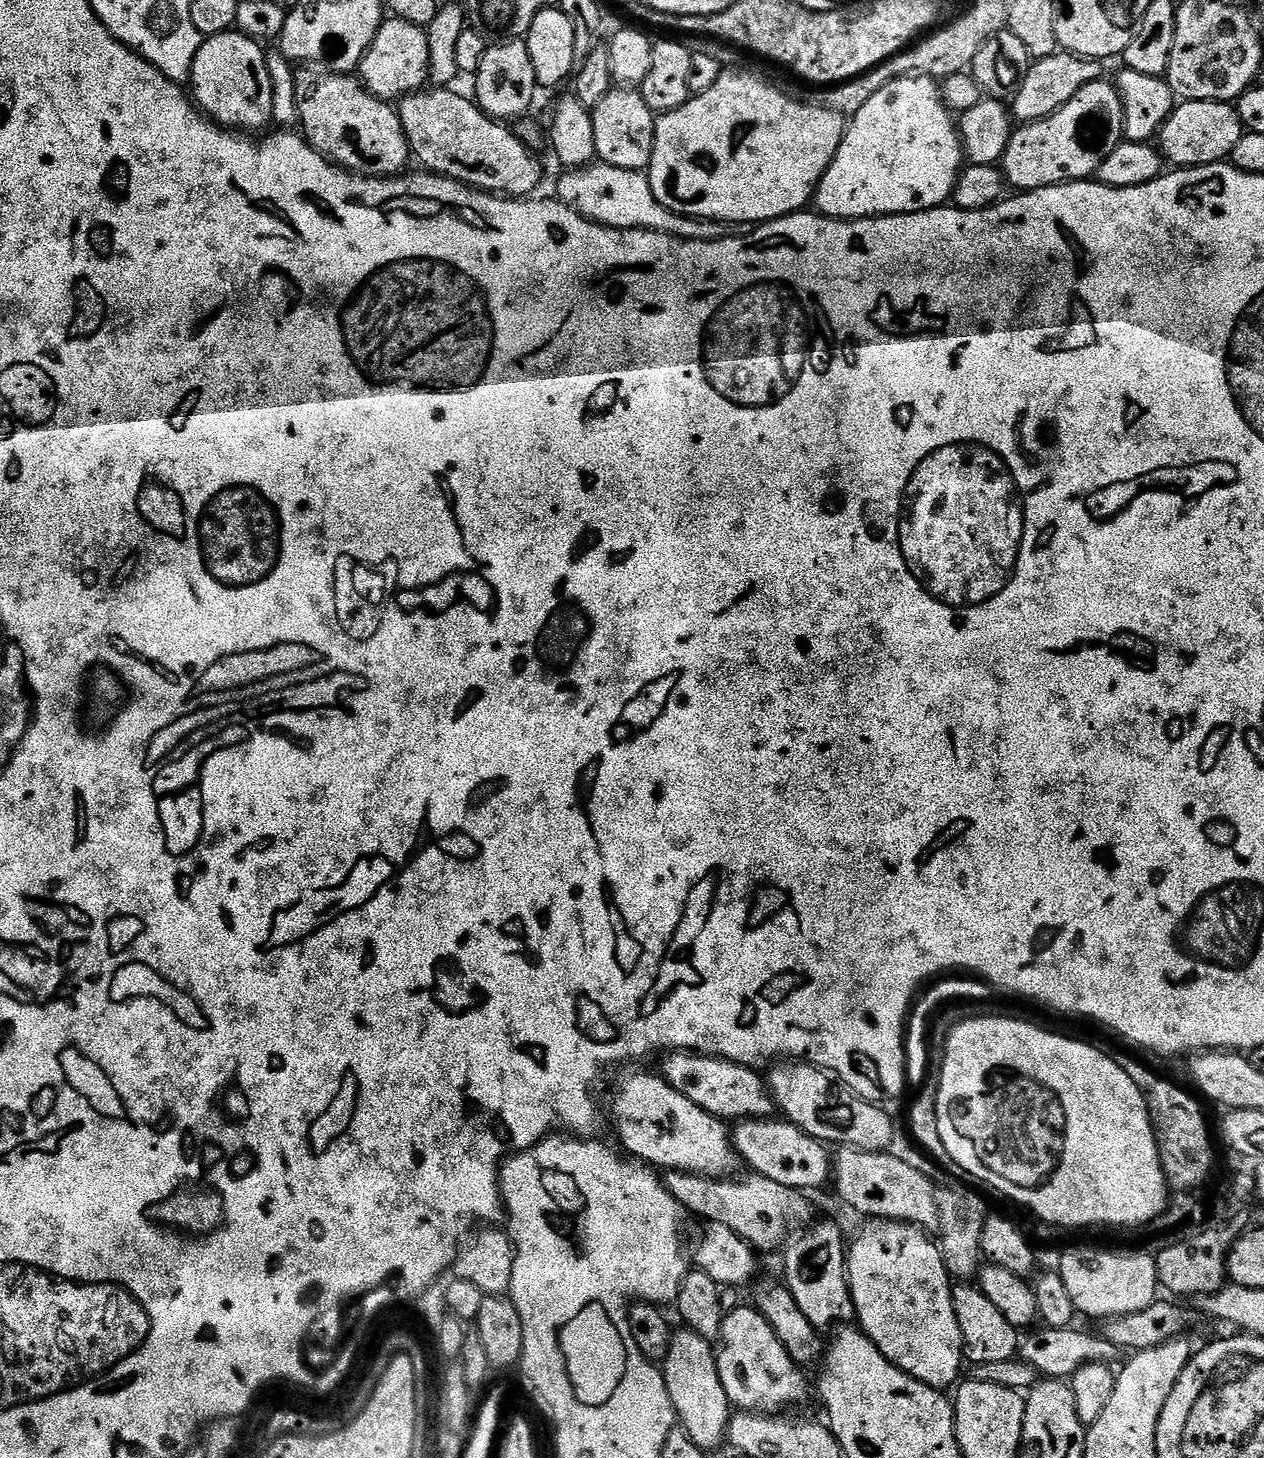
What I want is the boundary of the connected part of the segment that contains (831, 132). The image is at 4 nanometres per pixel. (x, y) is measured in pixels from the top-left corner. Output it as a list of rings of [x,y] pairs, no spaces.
[[[724,70],[704,93],[693,95],[678,110],[670,110],[656,116],[654,150],[652,151],[652,160],[646,169],[646,175],[654,190],[654,198],[658,198],[658,202],[662,202],[662,206],[680,212],[683,216],[695,216],[698,220],[746,222],[753,226],[759,226],[769,220],[791,216],[793,212],[799,212],[809,207],[810,201],[815,197],[820,179],[826,174],[830,162],[834,162],[834,158],[838,154],[838,146],[842,142],[845,131],[845,117],[839,116],[837,112],[826,110],[819,103],[803,104],[800,100],[791,100],[786,93],[779,92],[774,85],[767,84],[762,77],[755,76],[752,72],[728,72],[728,70]]]

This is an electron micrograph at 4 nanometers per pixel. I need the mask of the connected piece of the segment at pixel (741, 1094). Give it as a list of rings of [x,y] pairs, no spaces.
[[[672,1050],[663,1057],[662,1075],[666,1083],[674,1086],[678,1094],[686,1094],[694,1106],[702,1106],[711,1116],[725,1122],[739,1122],[749,1118],[768,1118],[777,1111],[775,1100],[763,1075],[721,1056],[705,1056],[703,1052]]]

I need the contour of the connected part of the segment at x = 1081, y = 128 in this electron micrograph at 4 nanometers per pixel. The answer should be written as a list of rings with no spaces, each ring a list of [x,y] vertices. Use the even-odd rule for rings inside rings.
[[[1111,79],[1082,86],[1066,106],[1044,120],[1017,127],[1004,151],[1002,171],[1013,189],[1033,192],[1046,186],[1095,177],[1097,170],[1124,140],[1124,107]]]

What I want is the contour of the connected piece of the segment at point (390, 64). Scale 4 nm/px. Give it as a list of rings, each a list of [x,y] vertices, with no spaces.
[[[388,18],[380,25],[374,42],[360,59],[358,76],[364,87],[377,98],[396,102],[412,95],[413,92],[421,91],[429,83],[429,62],[430,46],[427,31],[419,24]]]

